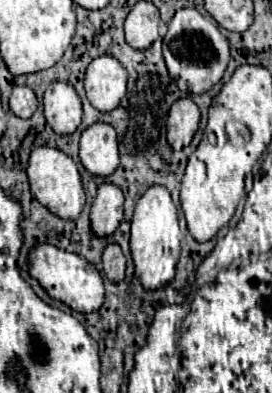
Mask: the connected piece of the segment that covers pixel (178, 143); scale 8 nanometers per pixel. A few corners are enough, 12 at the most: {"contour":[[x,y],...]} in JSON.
{"contour":[[190,97],[178,99],[166,121],[174,151],[190,145],[200,111]]}

